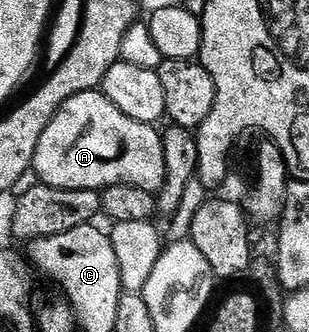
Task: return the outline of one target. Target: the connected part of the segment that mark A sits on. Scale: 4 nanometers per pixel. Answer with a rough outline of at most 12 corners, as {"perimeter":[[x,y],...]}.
{"perimeter":[[83,91],[32,158],[58,190],[159,192],[162,135]]}

